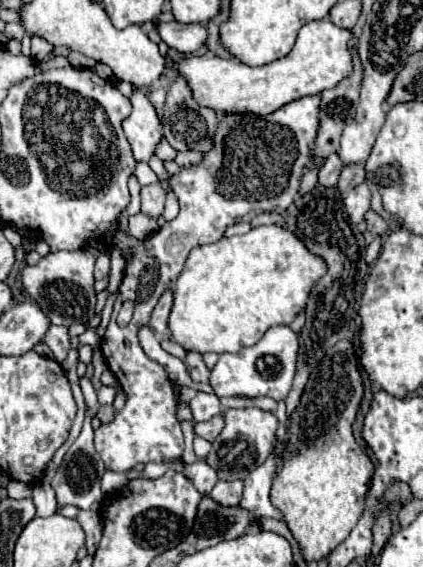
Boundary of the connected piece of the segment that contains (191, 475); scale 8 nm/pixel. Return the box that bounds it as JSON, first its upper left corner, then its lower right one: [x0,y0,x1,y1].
[171,460,217,494]

